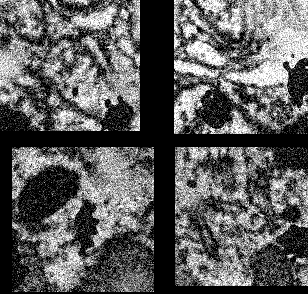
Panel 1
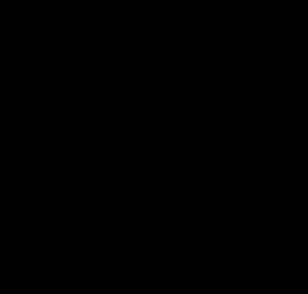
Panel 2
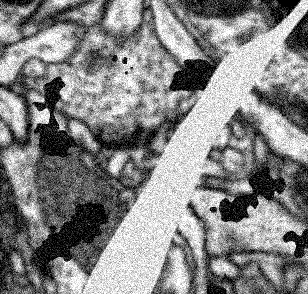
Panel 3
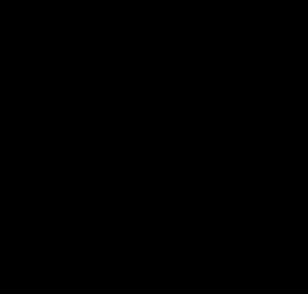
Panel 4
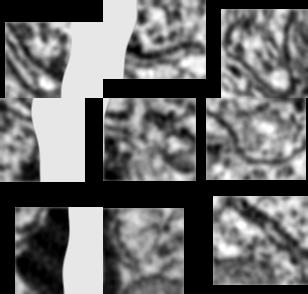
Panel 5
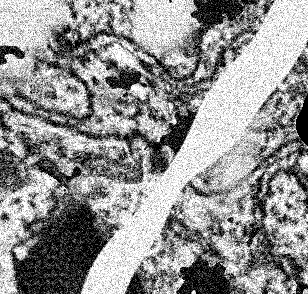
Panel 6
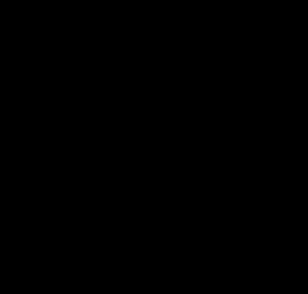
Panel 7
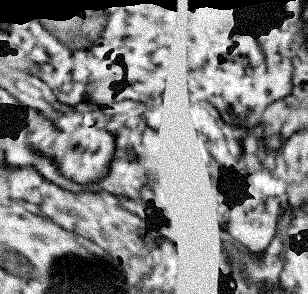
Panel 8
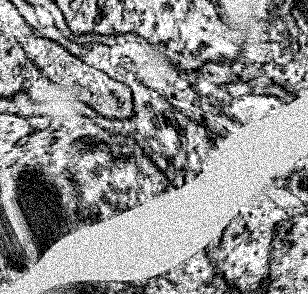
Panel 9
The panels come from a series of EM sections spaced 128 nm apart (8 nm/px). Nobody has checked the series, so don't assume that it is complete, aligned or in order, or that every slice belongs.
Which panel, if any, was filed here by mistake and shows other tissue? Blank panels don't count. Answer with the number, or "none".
3

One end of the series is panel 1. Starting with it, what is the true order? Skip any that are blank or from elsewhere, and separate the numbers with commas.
1, 5, 6, 8, 9

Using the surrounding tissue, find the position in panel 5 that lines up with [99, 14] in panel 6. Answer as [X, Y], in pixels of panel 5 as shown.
[187, 37]

